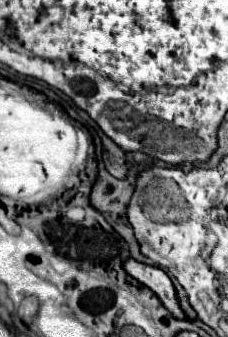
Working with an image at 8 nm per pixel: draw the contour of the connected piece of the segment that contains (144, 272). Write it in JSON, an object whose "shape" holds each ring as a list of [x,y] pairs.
{"shape":[[[126,260],[124,262],[124,270],[136,278],[140,284],[148,286],[152,292],[156,292],[156,296],[160,298],[160,302],[166,306],[166,310],[178,318],[178,320],[184,320],[184,310],[180,308],[180,302],[178,302],[178,294],[174,290],[174,284],[172,280],[168,278],[168,274],[156,266],[146,266],[142,262],[136,262],[136,260]]]}

